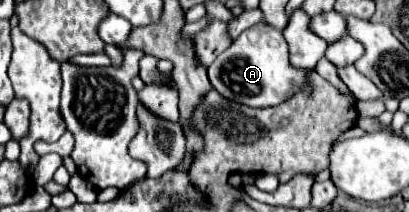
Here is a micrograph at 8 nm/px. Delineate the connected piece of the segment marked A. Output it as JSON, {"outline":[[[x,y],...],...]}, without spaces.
{"outline":[[[258,22],[252,28],[244,30],[230,48],[226,48],[208,68],[210,84],[228,100],[252,106],[266,108],[276,106],[294,94],[302,92],[308,82],[310,70],[296,68],[288,60],[288,44],[282,30],[270,26],[268,22]]]}

